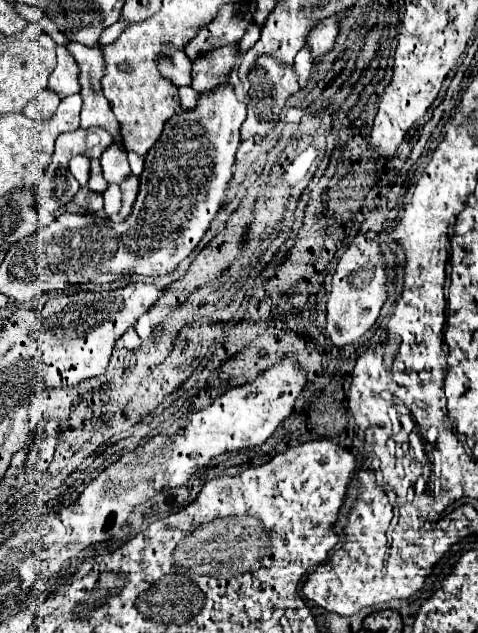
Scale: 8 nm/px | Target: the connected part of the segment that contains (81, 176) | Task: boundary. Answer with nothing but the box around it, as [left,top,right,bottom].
[69,156,90,187]

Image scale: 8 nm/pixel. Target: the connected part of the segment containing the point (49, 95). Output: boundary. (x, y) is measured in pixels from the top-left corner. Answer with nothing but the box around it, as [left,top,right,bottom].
[26,89,60,121]

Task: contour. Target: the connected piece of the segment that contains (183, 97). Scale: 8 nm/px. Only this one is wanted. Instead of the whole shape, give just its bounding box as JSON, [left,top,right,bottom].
[180,87,198,109]

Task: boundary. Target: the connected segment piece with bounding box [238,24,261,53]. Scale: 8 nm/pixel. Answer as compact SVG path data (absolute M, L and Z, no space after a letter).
M253 24L247 29L244 37L242 37L242 41L238 43L238 47L240 47L240 53L248 51L250 47L254 47L260 38L260 32L261 27L259 27L257 24Z

